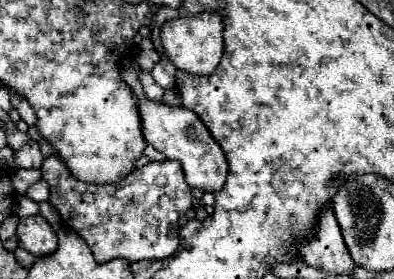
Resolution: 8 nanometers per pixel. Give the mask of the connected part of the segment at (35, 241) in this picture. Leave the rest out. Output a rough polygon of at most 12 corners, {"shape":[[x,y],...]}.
{"shape":[[43,216],[23,218],[19,246],[37,258],[57,250],[57,234]]}

